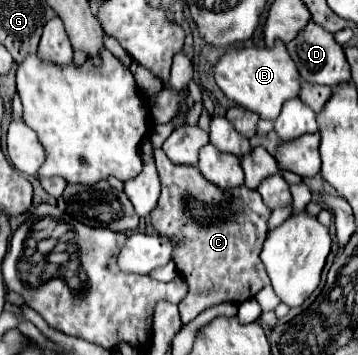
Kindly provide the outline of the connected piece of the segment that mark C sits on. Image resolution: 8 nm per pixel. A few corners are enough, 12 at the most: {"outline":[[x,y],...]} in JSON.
{"outline":[[154,159],[182,323],[270,285],[272,211],[244,185]]}

